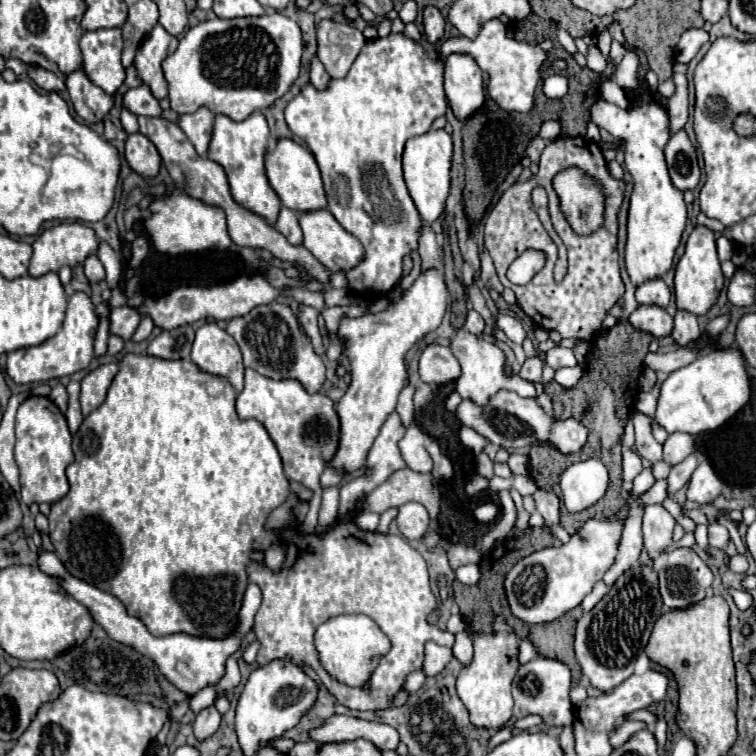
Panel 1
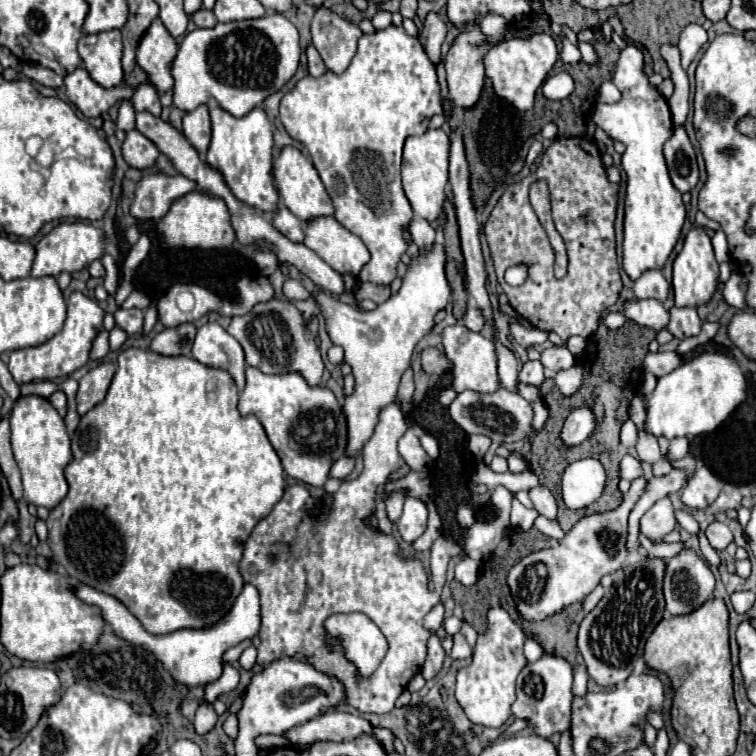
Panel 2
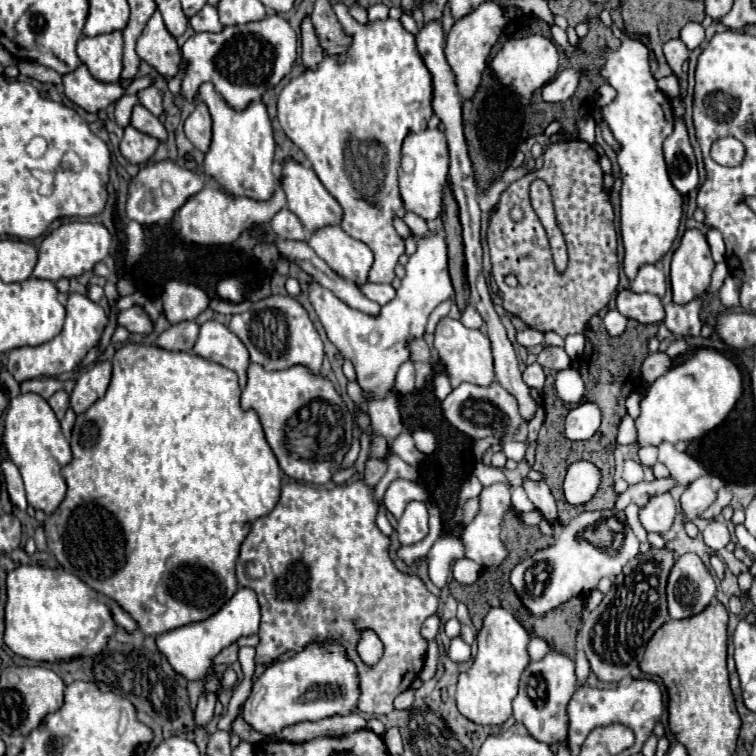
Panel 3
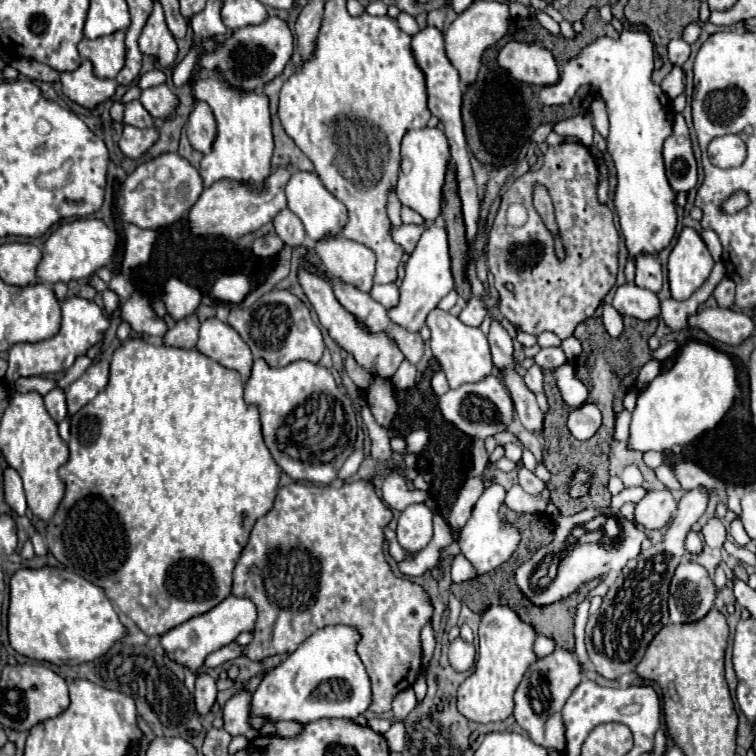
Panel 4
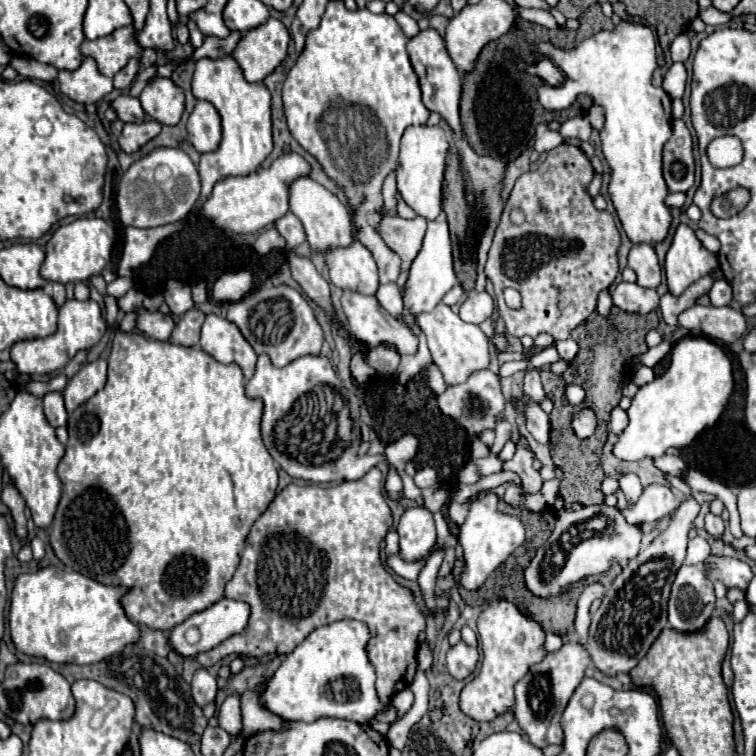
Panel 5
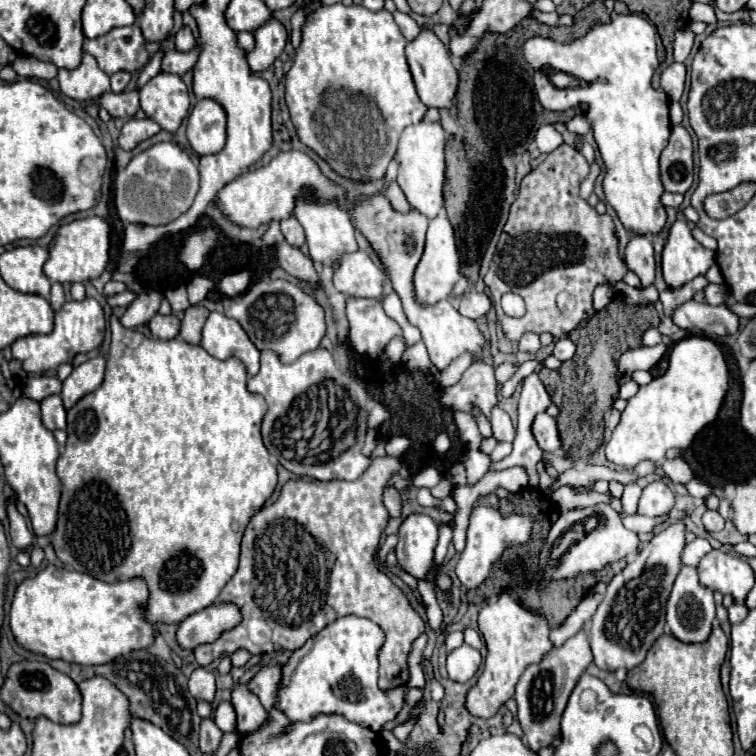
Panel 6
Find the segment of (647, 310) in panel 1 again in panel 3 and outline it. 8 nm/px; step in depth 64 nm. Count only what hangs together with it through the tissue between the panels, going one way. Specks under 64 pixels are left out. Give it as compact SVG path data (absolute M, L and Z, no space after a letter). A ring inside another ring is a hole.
M620 290L618 296L616 296L616 310L620 314L624 314L626 318L634 318L638 320L640 324L654 324L654 322L662 322L664 320L664 306L660 302L658 296L654 294L648 294L648 292L632 292L632 290Z

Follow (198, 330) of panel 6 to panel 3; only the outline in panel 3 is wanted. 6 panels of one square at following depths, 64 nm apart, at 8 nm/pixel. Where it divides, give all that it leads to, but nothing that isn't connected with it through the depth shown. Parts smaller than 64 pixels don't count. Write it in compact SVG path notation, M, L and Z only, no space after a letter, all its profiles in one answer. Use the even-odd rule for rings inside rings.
M186 320L170 326L166 332L162 332L156 340L156 344L164 350L172 352L190 352L196 342L196 322Z

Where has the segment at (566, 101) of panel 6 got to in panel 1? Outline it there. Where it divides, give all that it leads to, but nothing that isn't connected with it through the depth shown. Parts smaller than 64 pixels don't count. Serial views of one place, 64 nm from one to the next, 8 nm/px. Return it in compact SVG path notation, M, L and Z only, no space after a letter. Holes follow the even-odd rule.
M628 50L614 74L614 82L626 92L630 94L632 100L632 108L624 110L616 104L611 104L603 100L598 100L590 110L590 119L598 126L604 128L606 132L610 132L614 138L622 138L624 140L624 166L632 176L632 194L630 194L630 208L628 208L628 238L626 238L626 252L624 252L624 264L626 264L626 272L632 280L632 284L642 284L644 280L656 278L656 276L664 276L674 260L674 252L680 244L680 236L684 232L686 226L686 204L682 198L682 192L678 188L672 186L672 180L668 176L668 168L666 168L666 160L664 160L664 144L670 138L670 128L668 128L668 114L666 110L658 104L658 100L654 98L654 94L650 94L644 86L642 80L638 78L638 66L640 60L638 56ZM554 74L544 80L542 90L548 98L562 98L568 92L568 78L564 74Z

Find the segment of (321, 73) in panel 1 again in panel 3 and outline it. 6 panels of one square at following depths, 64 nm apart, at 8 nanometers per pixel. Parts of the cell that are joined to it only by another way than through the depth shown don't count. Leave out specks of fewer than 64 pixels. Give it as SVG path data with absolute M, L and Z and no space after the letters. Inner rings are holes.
M306 14L302 24L300 24L300 36L302 36L302 62L308 68L314 68L320 62L322 48L320 48L320 42L318 42L310 14Z

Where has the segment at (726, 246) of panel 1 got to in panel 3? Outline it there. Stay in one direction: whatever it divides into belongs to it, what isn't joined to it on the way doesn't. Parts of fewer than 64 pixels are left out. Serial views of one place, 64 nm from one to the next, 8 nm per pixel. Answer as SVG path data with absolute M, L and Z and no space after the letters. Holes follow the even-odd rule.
M714 228L708 230L708 232L706 232L706 240L708 240L708 246L710 246L710 250L712 250L712 258L714 258L716 262L722 262L726 248L724 248L724 240L722 240L720 232L716 232Z

